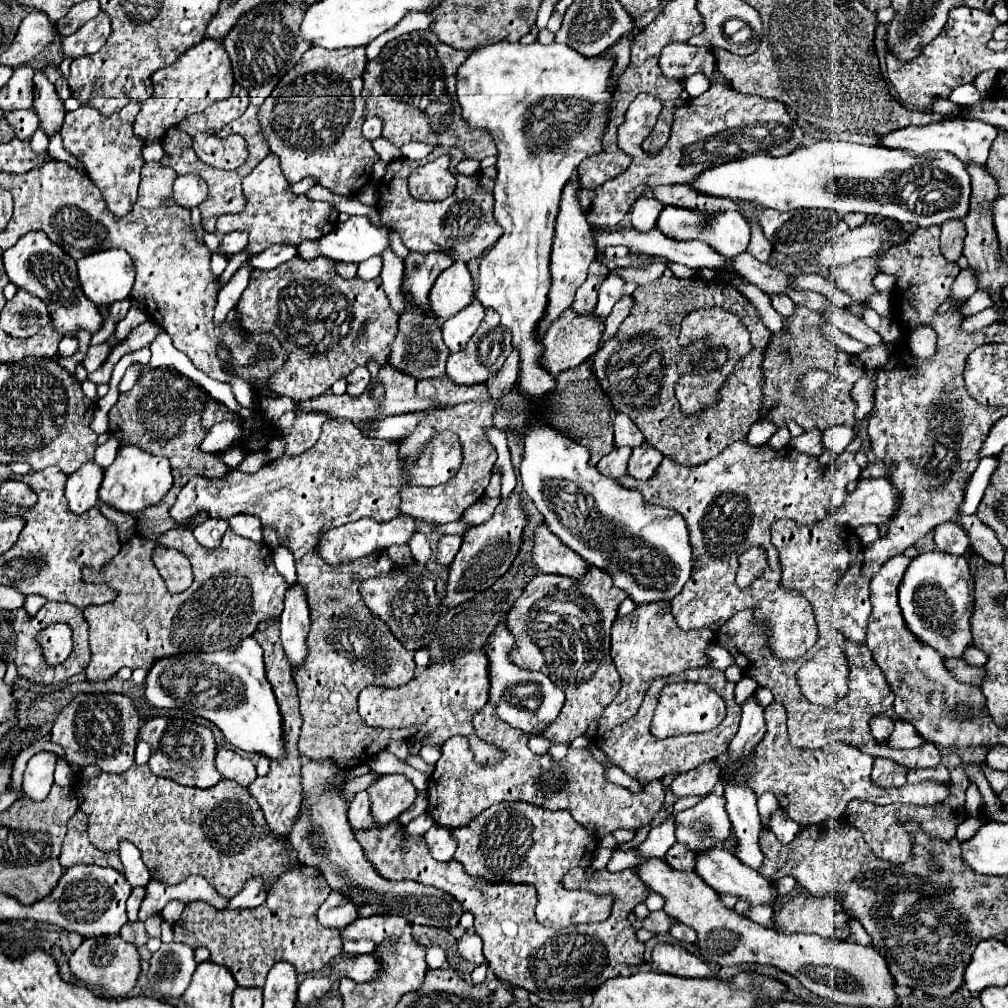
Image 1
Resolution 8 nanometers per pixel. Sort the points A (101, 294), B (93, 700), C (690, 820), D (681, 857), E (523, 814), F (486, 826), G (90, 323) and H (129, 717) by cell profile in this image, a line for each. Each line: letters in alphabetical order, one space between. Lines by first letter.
A
B H
C
D
E F
G

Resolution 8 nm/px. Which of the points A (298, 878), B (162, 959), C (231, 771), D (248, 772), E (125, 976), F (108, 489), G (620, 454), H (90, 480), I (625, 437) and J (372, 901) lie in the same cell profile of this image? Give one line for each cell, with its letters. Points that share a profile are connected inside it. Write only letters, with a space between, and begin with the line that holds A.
A
B
C D
E
F
G
H
I
J

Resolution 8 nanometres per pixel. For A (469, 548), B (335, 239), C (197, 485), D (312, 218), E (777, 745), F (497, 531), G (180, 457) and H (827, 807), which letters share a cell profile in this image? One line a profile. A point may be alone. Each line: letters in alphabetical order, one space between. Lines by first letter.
A F
B
C
D
E H
G

